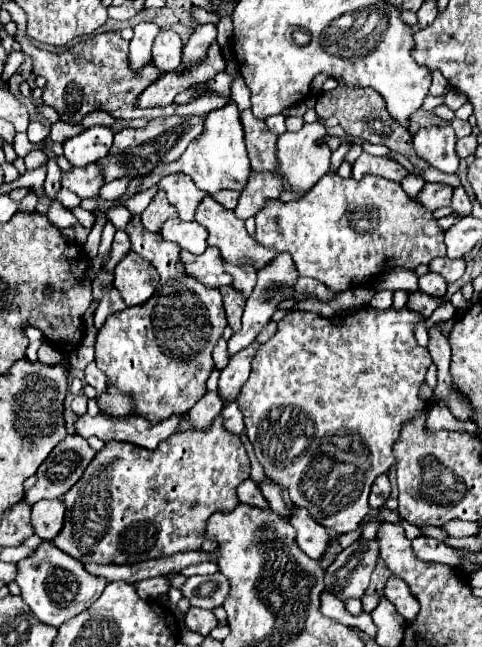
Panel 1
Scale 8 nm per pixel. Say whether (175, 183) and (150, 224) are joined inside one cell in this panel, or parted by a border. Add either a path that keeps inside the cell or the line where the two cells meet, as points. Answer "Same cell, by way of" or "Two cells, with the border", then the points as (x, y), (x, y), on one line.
Two cells, with the border (159, 189), (166, 191), (167, 199), (178, 211), (178, 217)

